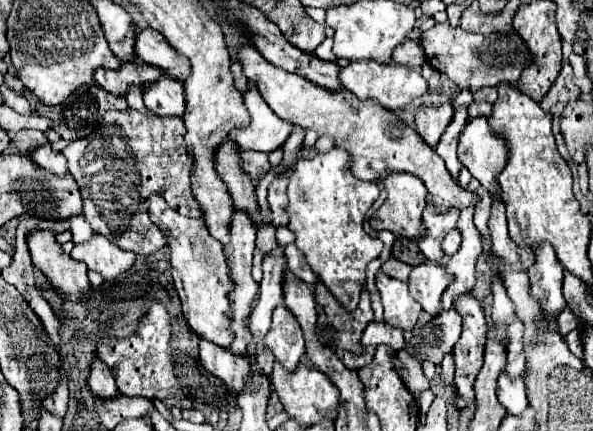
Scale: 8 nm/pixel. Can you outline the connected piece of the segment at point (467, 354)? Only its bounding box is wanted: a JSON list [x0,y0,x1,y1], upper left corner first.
[454,294,488,410]

